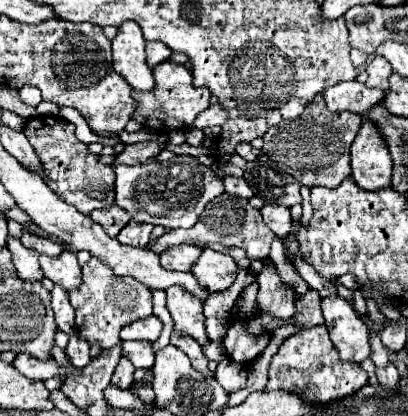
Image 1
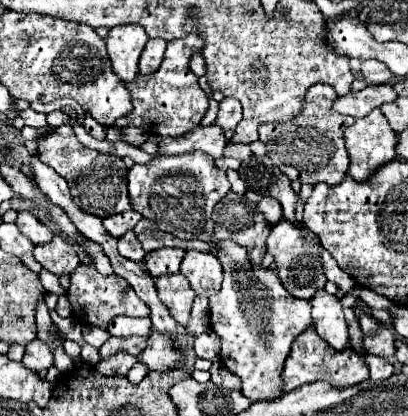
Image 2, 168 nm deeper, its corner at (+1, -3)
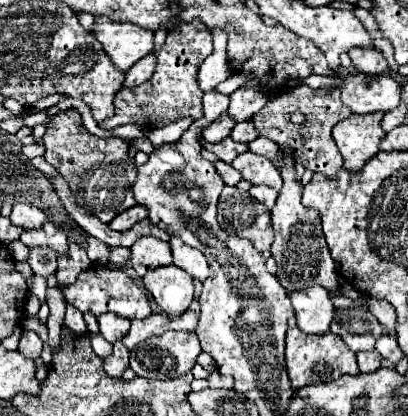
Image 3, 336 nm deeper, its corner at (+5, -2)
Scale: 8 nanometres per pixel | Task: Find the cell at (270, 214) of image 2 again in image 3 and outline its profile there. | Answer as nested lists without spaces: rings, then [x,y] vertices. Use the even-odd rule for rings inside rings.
[[[252,186],[250,188],[250,196],[256,198],[260,204],[266,206],[266,210],[270,210],[278,198],[278,192],[276,190],[270,190],[268,186]]]

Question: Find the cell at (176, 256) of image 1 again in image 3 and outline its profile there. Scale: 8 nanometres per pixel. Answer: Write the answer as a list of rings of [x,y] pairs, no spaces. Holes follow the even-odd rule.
[[[142,236],[132,246],[130,262],[132,262],[132,268],[136,270],[136,274],[144,276],[146,270],[154,270],[158,266],[170,266],[172,264],[172,250],[170,250],[168,242],[162,242],[152,236]]]

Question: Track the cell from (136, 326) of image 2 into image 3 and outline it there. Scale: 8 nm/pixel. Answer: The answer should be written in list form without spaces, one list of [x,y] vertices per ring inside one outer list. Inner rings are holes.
[[[102,314],[102,318],[98,318],[98,324],[100,324],[100,334],[112,344],[116,340],[122,340],[130,330],[130,320],[118,314]]]

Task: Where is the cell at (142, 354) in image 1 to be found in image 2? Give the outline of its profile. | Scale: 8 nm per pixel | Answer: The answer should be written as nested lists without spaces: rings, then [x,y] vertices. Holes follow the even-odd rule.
[[[154,331],[148,339],[146,349],[138,355],[138,361],[144,363],[150,371],[170,371],[170,369],[180,369],[184,367],[184,351],[180,351],[170,333],[158,333]]]

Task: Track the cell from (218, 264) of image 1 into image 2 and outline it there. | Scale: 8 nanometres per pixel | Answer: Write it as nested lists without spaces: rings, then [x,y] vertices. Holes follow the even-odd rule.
[[[186,251],[180,263],[180,273],[190,281],[196,295],[210,297],[218,293],[218,287],[222,285],[222,265],[212,253]]]

